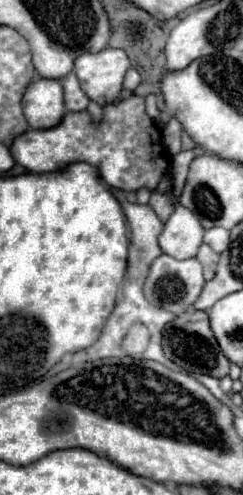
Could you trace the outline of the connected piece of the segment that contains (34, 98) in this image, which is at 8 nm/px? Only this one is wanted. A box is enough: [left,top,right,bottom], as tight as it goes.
[22,77,66,129]

